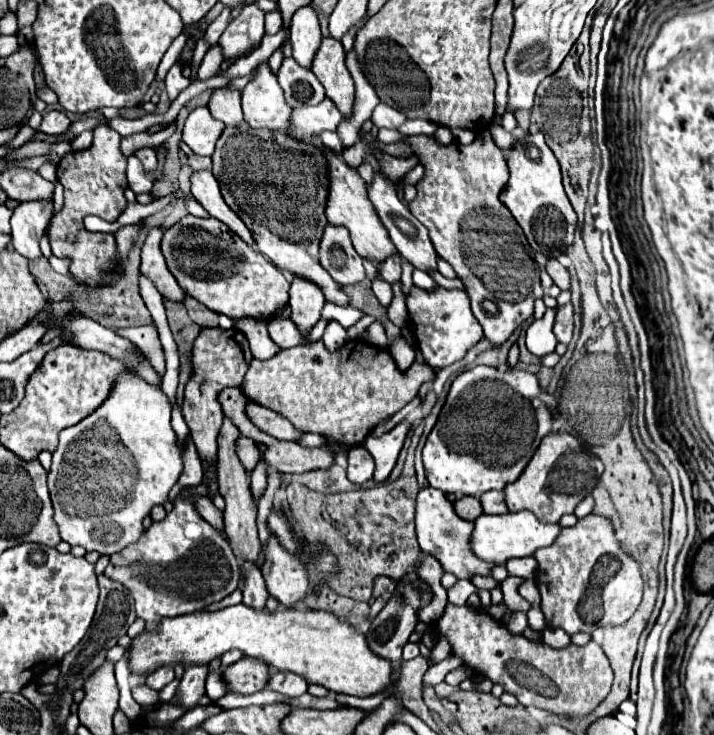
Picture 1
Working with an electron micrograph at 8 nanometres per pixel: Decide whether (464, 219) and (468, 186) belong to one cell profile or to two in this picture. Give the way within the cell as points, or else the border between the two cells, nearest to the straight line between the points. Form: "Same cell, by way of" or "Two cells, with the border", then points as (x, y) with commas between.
Same cell, by way of (470, 204)

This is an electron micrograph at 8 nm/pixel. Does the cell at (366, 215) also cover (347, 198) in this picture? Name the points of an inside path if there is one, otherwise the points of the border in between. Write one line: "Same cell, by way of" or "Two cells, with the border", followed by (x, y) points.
Same cell, by way of (354, 209)

